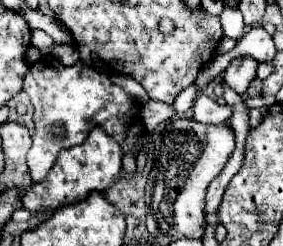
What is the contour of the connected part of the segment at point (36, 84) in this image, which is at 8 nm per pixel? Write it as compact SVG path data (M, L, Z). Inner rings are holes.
M43 55L29 67L23 81L23 91L29 95L35 109L33 145L27 153L27 165L33 181L45 179L49 167L53 167L57 159L57 153L83 143L95 125L101 125L111 137L115 137L121 143L123 153L141 149L137 137L141 131L145 131L145 127L139 117L141 107L137 99L125 93L119 85L111 83L109 75L99 73L93 67L83 63L67 67L55 55Z

